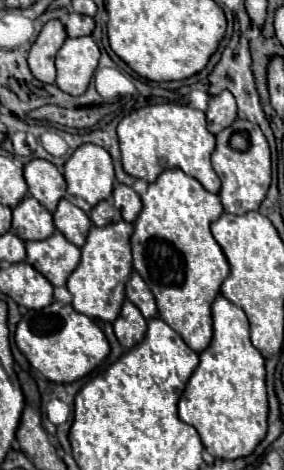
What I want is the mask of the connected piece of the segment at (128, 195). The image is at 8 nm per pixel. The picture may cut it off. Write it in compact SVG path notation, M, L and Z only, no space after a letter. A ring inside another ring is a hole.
M118 184L114 188L114 204L122 212L122 218L126 222L134 222L138 212L142 210L140 196L130 186L126 186L126 184Z

